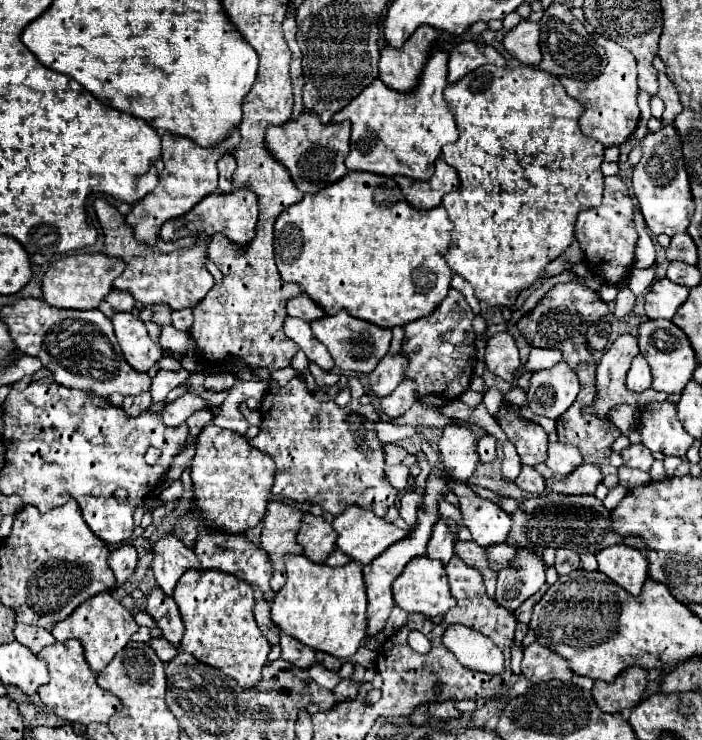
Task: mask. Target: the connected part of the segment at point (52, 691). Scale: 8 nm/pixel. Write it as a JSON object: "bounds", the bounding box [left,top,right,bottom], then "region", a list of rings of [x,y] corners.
{"bounds":[38,640,122,724],"region":[[[66,640],[66,642],[56,642],[52,646],[46,646],[42,652],[38,652],[38,658],[46,660],[50,672],[50,684],[42,686],[38,690],[38,696],[42,704],[48,710],[52,710],[58,718],[64,718],[68,722],[80,722],[80,724],[92,724],[92,722],[106,724],[112,714],[122,710],[120,700],[96,684],[96,678],[88,668],[88,662],[84,660],[82,644],[78,640]]]}

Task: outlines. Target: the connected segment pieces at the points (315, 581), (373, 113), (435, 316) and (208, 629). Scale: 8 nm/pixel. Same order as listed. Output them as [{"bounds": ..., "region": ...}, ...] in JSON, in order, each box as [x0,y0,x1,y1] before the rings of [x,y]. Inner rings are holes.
[{"bounds":[272,554,366,658],"region":[[[288,554],[286,570],[286,584],[272,600],[272,622],[284,634],[312,650],[320,650],[336,658],[354,656],[362,638],[366,638],[366,586],[362,566],[358,562],[350,562],[346,566],[332,568],[326,564],[314,564],[302,554]]]},{"bounds":[332,46,458,180],"region":[[[438,46],[420,76],[420,84],[410,94],[398,94],[376,78],[366,90],[362,90],[346,108],[332,116],[332,124],[344,120],[352,122],[350,154],[346,158],[348,170],[374,172],[380,176],[406,176],[412,180],[430,180],[434,174],[434,162],[438,160],[442,146],[458,140],[454,114],[444,100],[444,88],[448,84],[448,54],[444,46]]]},{"bounds":[402,290,476,408],"region":[[[450,290],[446,300],[430,314],[404,326],[402,354],[408,358],[406,380],[416,382],[418,400],[426,406],[442,408],[460,398],[472,382],[476,358],[476,334],[472,330],[472,310],[458,290]]]},{"bounds":[172,570,270,688],"region":[[[188,570],[178,580],[172,598],[186,626],[182,650],[192,654],[200,662],[222,670],[242,688],[254,688],[262,678],[262,668],[268,664],[270,644],[258,630],[252,614],[252,586],[226,572]]]}]

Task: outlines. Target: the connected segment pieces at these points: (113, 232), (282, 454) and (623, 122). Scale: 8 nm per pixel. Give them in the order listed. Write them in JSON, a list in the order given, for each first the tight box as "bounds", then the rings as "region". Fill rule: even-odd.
[{"bounds":[94,198,214,310],"region":[[[96,198],[94,210],[104,230],[104,254],[110,258],[118,258],[126,264],[126,270],[112,284],[114,290],[132,294],[136,302],[166,304],[172,310],[182,310],[182,308],[194,308],[214,286],[214,278],[206,270],[206,250],[208,250],[206,240],[200,238],[198,244],[190,250],[182,248],[172,254],[162,254],[158,250],[148,250],[146,246],[140,246],[134,238],[132,228],[126,224],[124,216],[104,198]]]},{"bounds":[248,378,398,516],"region":[[[292,378],[284,388],[272,384],[270,392],[262,398],[260,432],[248,442],[274,460],[276,476],[272,494],[276,498],[318,504],[332,516],[342,514],[352,504],[386,516],[398,492],[384,476],[384,448],[346,444],[346,414],[354,414],[356,410],[360,410],[358,402],[350,402],[346,408],[322,402],[314,408],[312,394],[300,378]],[[314,418],[320,418],[320,428],[312,424]]]},{"bounds":[560,44,640,146],"region":[[[606,44],[606,54],[610,58],[606,70],[602,76],[598,76],[596,80],[592,82],[578,82],[578,80],[572,80],[572,78],[560,78],[562,86],[566,88],[566,92],[576,98],[582,106],[584,106],[584,112],[580,116],[580,128],[586,136],[602,142],[604,146],[620,146],[624,144],[626,140],[630,140],[630,136],[634,134],[636,126],[638,126],[638,118],[640,118],[640,110],[638,110],[638,104],[636,104],[636,94],[638,94],[638,84],[636,84],[636,58],[632,56],[630,50],[614,44]]]}]

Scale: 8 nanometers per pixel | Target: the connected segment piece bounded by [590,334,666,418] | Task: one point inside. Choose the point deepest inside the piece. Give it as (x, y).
(610, 391)

